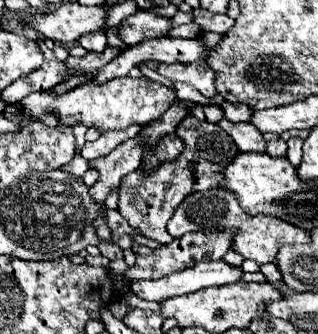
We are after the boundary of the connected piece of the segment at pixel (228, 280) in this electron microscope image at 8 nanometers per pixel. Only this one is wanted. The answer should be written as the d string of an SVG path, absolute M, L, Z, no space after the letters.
M201 261L181 273L173 273L157 281L133 281L131 291L145 301L161 303L169 297L195 293L199 289L239 283L241 275L241 267L233 267L225 261Z

